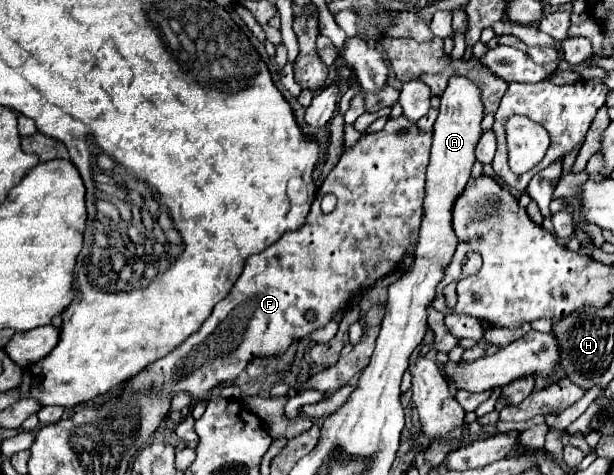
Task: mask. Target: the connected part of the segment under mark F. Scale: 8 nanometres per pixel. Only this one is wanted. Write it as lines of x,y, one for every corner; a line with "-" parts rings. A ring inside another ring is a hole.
399,116
389,120
377,134
363,136
353,148
345,148
339,164
331,170
323,186
317,190
315,202
301,228
287,232
279,242
267,250
253,254
243,268
243,274
215,308
203,326
179,344
171,354
147,366
131,378
131,388
163,388
171,396
189,392
193,398
205,398
211,388
221,382
235,380
255,356
279,356
291,346
291,340
309,336
311,330
327,324
339,308
347,308
351,298
365,292
377,280
393,272
405,258
409,242
417,238
419,220
423,218
423,188
425,168
429,162
431,134
417,130
415,122
-
407,130
407,136
399,138
397,132
-
325,194
337,196
337,206
331,214
323,214
319,204
-
313,310
315,318
307,320
307,312

